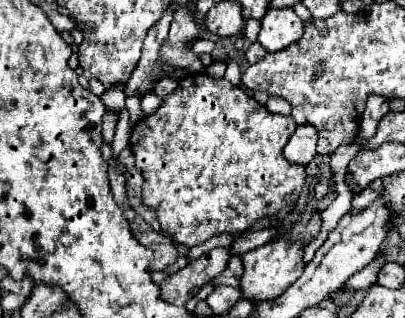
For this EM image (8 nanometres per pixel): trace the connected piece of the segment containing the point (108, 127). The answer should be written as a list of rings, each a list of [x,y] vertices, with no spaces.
[[[107,110],[105,116],[103,116],[103,122],[101,122],[101,128],[103,128],[103,140],[107,144],[113,142],[113,132],[115,132],[115,124],[117,124],[117,118],[119,114],[113,112],[113,110]]]

